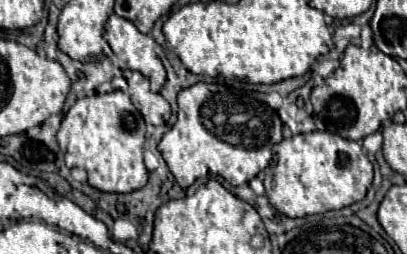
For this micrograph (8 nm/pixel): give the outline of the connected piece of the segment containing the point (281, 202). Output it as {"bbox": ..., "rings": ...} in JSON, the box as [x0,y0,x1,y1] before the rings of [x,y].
{"bbox":[265,132,373,218],"rings":[[[331,132],[297,134],[273,146],[273,162],[265,170],[265,192],[273,208],[289,218],[341,210],[365,198],[373,182],[373,166],[359,142]]]}

